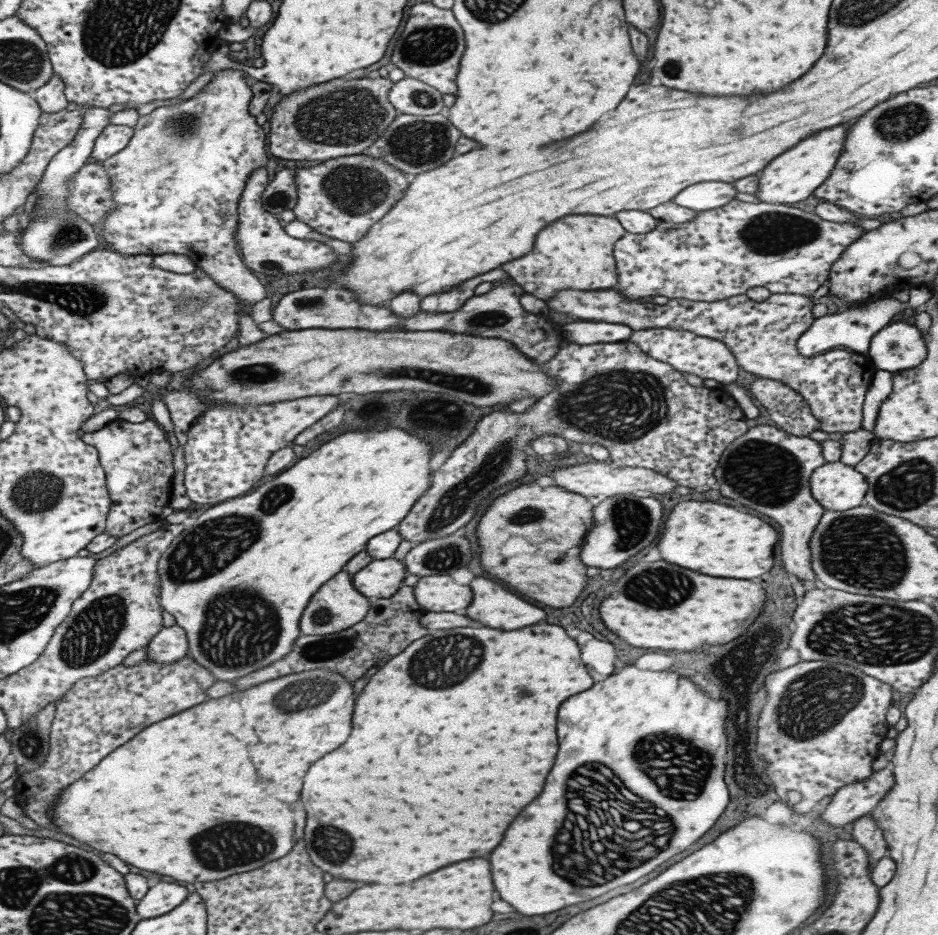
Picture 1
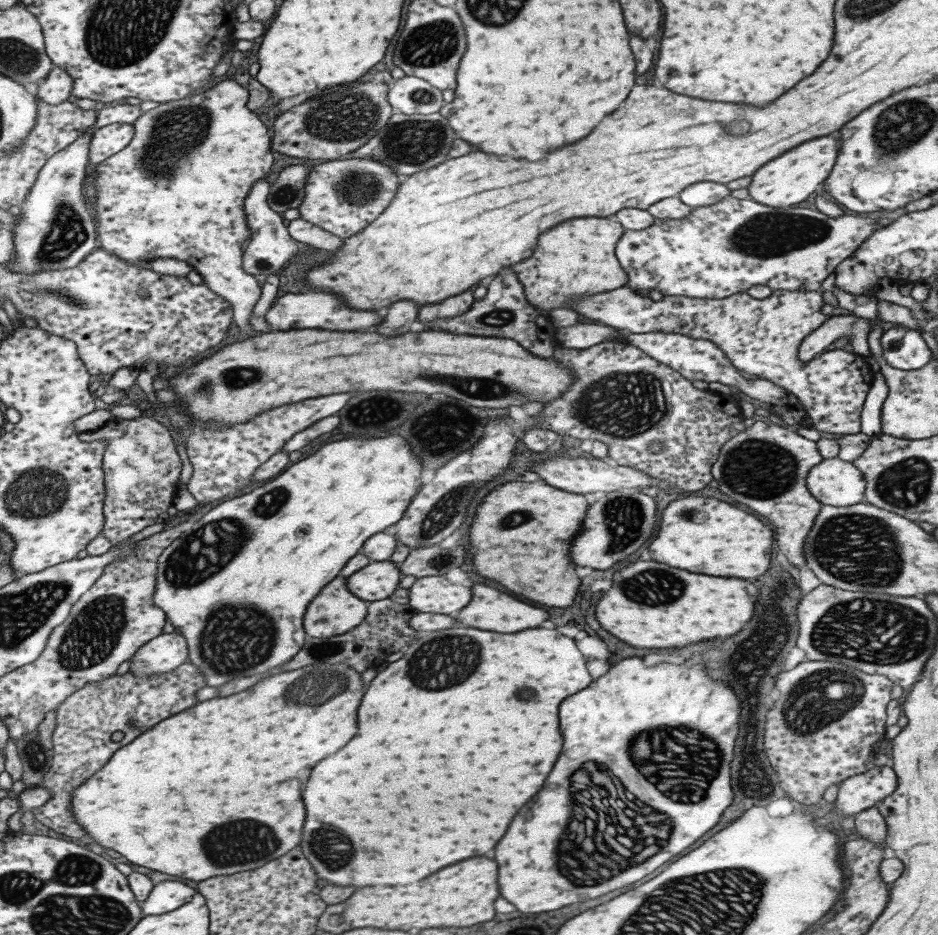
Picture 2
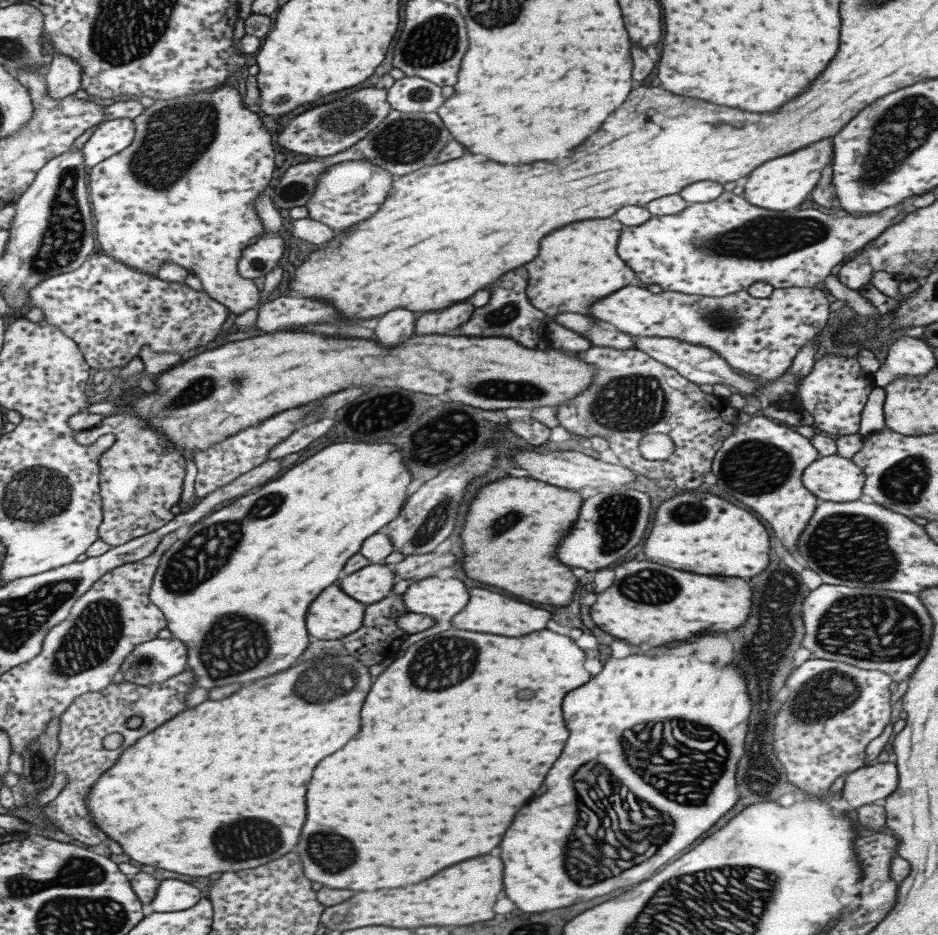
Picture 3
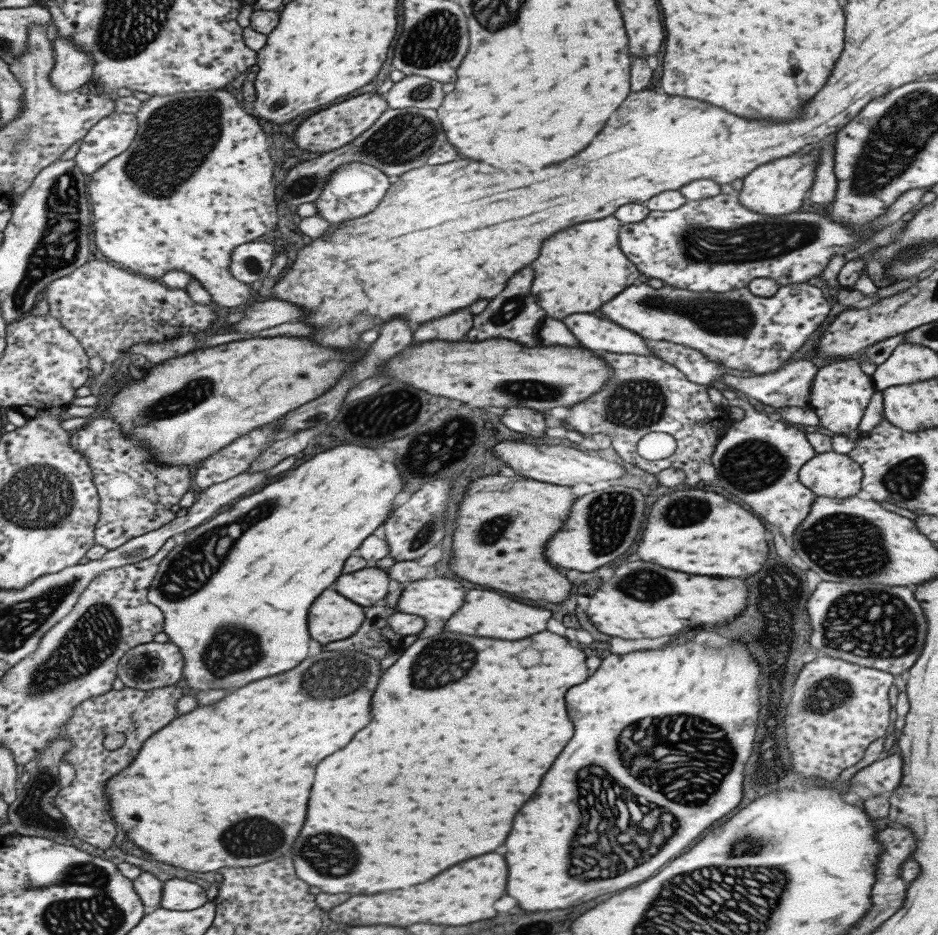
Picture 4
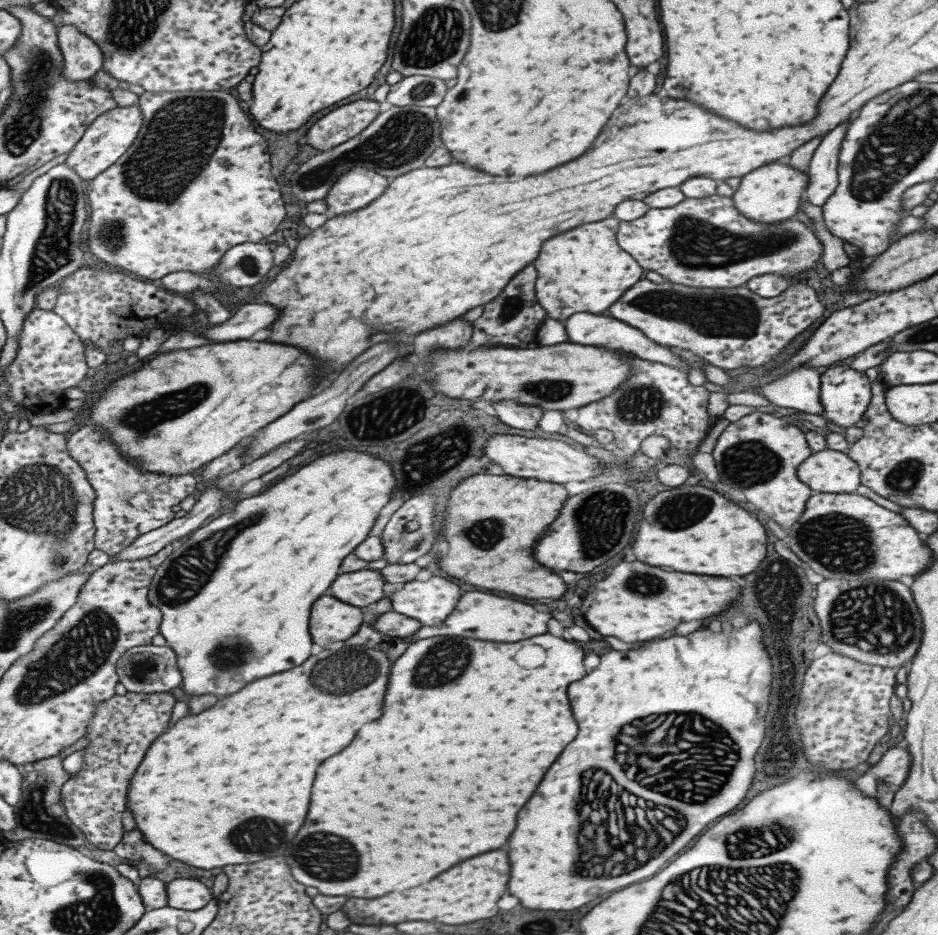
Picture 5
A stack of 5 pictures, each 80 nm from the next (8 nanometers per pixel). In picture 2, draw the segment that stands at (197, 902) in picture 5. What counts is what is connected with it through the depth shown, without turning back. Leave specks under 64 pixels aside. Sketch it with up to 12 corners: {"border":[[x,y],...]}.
{"border":[[177,880],[158,882],[140,905],[142,917],[172,911],[196,891]]}

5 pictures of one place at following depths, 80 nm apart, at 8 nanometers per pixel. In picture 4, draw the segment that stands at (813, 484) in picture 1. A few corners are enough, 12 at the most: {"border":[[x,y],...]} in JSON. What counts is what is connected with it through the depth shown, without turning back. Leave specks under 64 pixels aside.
{"border":[[816,453],[798,481],[816,496],[860,490],[861,467],[845,454]]}

